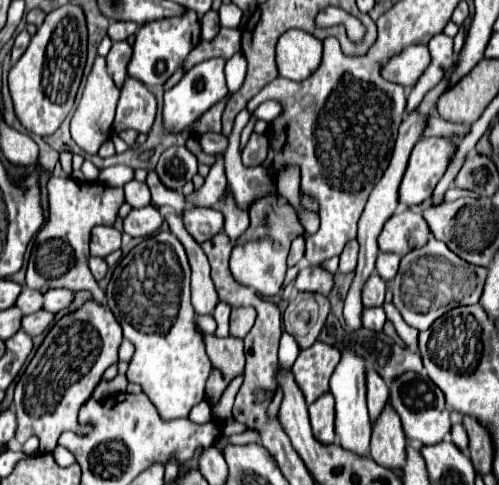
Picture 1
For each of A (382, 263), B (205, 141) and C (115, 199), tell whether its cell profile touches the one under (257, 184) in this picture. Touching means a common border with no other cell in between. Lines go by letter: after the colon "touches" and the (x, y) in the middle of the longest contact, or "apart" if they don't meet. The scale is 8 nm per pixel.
A: apart
B: touches (226, 147)
C: apart

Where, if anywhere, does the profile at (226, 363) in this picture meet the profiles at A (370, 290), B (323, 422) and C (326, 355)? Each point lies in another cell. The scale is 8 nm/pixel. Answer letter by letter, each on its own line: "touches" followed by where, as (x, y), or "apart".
A: apart
B: apart
C: apart

